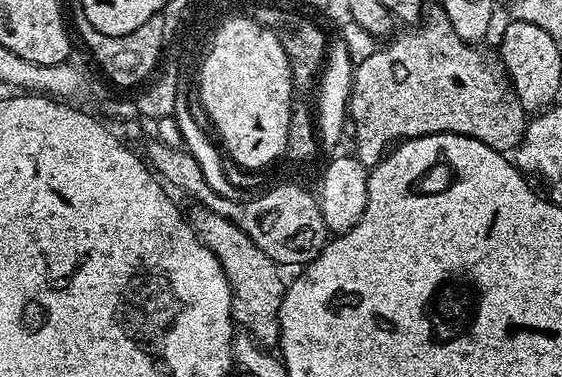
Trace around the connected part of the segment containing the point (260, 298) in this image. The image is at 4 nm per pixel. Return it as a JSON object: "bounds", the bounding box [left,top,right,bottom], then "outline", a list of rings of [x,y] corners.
{"bounds":[190,206,286,345],"outline":[[[197,206],[195,210],[190,215],[192,228],[212,250],[214,257],[218,257],[232,290],[232,318],[235,326],[243,329],[261,345],[275,344],[280,337],[280,310],[286,290],[286,279],[280,276],[281,268],[231,220],[216,216],[202,206]]]}

